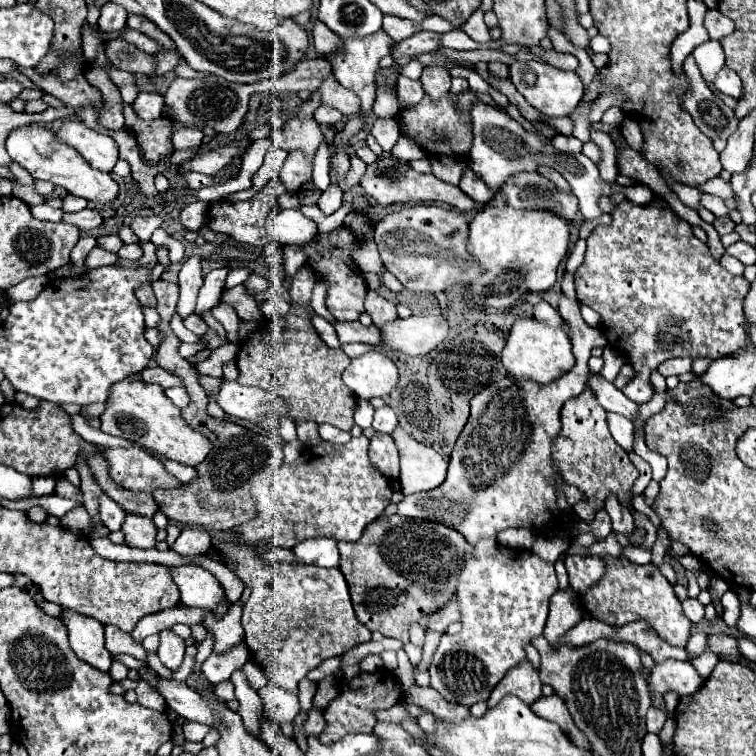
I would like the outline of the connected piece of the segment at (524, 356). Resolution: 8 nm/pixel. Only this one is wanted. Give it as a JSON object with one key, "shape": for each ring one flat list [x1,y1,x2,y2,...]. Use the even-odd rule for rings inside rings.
{"shape":[[534,317,516,319,506,347,502,351,502,363,514,377,528,377,536,383,550,383,554,377,560,377,574,365,572,343,564,333,562,325,548,325]]}

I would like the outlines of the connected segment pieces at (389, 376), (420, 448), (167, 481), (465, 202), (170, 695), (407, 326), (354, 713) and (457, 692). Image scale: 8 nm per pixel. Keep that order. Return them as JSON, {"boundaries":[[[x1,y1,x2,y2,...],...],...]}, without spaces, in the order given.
{"boundaries":[[[378,348,352,359,342,373,344,383,362,399,384,397,398,383,396,365]],[[400,427,394,429,392,437,400,451,400,485,404,495,430,491,444,483,448,461,442,455,430,445,418,443]],[[116,447,116,449,106,449,104,457,110,463,110,477,126,485,126,489,132,491,148,491,152,493,154,489,170,489,178,487,180,481,162,467,160,461,152,459,148,453,144,453,138,447]],[[382,155,378,161,366,165,366,173,362,175,360,183,358,183,366,197,370,197,372,201,376,201,378,205,392,205,392,203,408,203,408,201,444,201,460,211,472,211,478,209,478,205,462,193,460,187,454,187,450,183,440,181,434,175,424,175,414,171,406,161,400,161,392,155]],[[154,673,154,681,156,681,156,691,166,699,166,705,170,709,174,709,180,717,186,717,190,721,198,721,204,725,212,725,216,721,214,713,208,709,208,705,186,683,180,683,174,679,164,679,158,673]],[[412,315,388,323,380,331,384,333,384,347,406,355,428,355,448,337,450,325,442,315]],[[388,669,374,671,374,673,362,671,356,679,352,679,350,685,344,685,340,689,338,697,326,707,324,717,328,717,328,729,324,729,324,733,318,739,324,741,324,743,332,743,332,741,338,739,338,735,372,731,372,727,376,725,374,711,376,709,390,709,392,705,398,703,400,697,402,697,402,691,400,691,392,671,388,671]],[[480,539,458,579,462,631,444,635,428,667,432,687,448,701,474,705,490,697,498,681,524,661,524,645,542,635,548,601,558,591,554,565,528,549,510,549,496,539]]]}

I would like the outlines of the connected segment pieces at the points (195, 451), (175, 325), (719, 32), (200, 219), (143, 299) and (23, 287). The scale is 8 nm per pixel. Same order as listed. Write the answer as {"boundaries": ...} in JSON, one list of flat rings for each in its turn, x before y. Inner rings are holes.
{"boundaries":[[[130,375,110,387,110,395,106,399,106,407,104,413,100,415,100,421,102,421,100,429,104,433,138,441,140,445,190,467,204,461,212,449,204,435,196,433,184,423,184,419,180,417,180,409,174,407,168,397,164,397,162,387,144,383,136,375]],[[174,313,174,317,172,317,172,331,176,333,176,337,180,339,180,341,186,341,186,343,198,343,200,341,200,337,198,335,194,335,192,331,188,331,184,325,180,325,182,321,180,321,180,315,178,313]],[[708,9,706,11,704,27,706,27,710,39,722,39,722,37,726,37,728,33,734,31,734,23,728,17,724,17,718,9]],[[197,200,181,211,179,221,185,228,197,231,207,223,207,209,207,203]],[[144,285,144,289,138,289,138,291,136,291,136,297,140,297,140,303,142,303,144,307,156,309,156,297,154,297,150,285]],[[46,275,30,277,30,279,24,279,22,283,18,283,16,287,12,287,8,293,12,299,32,299,32,297,36,297,36,293,40,293,40,289,44,289,46,283,48,283]]]}

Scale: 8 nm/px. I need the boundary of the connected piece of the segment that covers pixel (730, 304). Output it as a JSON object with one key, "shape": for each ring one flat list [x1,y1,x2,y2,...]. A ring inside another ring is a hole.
{"shape":[[654,199,652,203,648,203,644,207,638,207,632,201,620,203,616,207,616,211,612,213,612,223,610,225,598,225,586,241,588,241,588,249,586,249,586,255,584,255,584,263,576,271,576,295,578,295,578,301,582,305,588,305,588,307,592,307,594,311,600,313,610,347,624,349,624,353,630,357,630,365,636,369,636,377,622,389,628,399,632,399,636,403,648,403,652,399,650,393,654,393,654,391,650,389,650,383,648,383,650,373,652,373,652,369,656,369,668,357,692,357,692,359,710,357,710,359,718,359,718,357,724,357,724,355,732,355,746,345,746,333,744,333,746,317,744,317,744,311,742,311,742,303,744,303,744,297,750,291,750,281,746,281,744,277,734,277,728,271,724,271,722,265,710,255,708,245,692,235,692,227,686,221,678,219,664,199]]}

